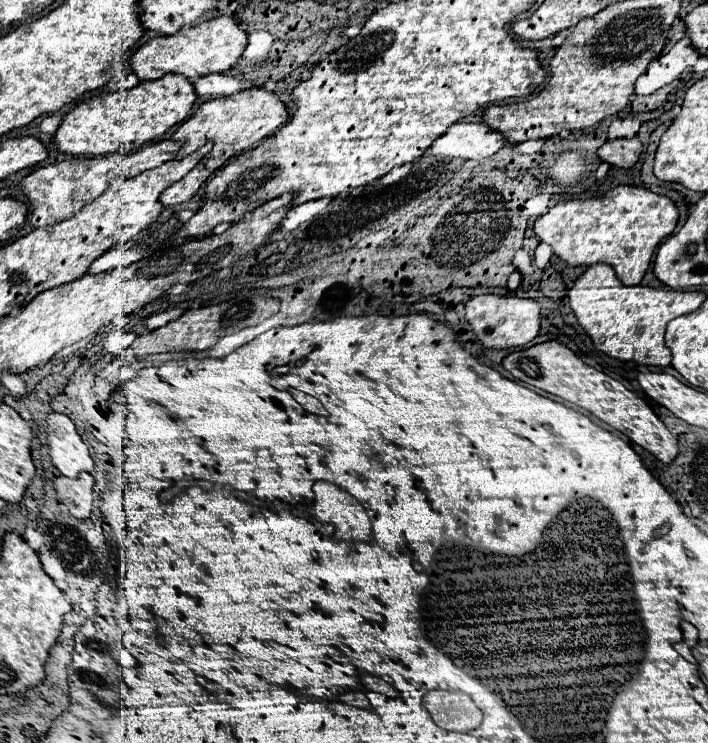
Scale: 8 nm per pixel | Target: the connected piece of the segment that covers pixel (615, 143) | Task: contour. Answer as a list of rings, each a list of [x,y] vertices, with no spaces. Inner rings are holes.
[[[621,138],[621,140],[611,140],[611,142],[605,142],[599,150],[597,150],[597,156],[611,164],[611,166],[619,166],[619,168],[631,168],[639,156],[643,152],[643,144],[639,142],[639,138]]]

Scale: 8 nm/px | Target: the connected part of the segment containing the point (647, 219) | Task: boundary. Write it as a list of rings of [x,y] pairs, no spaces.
[[[617,186],[609,190],[603,198],[557,202],[547,214],[535,220],[535,234],[541,238],[541,242],[549,244],[553,252],[569,266],[591,266],[591,264],[603,262],[613,266],[613,270],[617,272],[617,278],[625,286],[633,286],[643,280],[655,248],[675,230],[677,220],[679,220],[677,206],[671,198],[637,186]]]

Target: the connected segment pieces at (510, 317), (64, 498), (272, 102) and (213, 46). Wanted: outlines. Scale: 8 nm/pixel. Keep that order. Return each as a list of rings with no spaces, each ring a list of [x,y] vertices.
[[[483,294],[475,296],[465,304],[465,318],[471,324],[471,330],[487,348],[517,348],[531,342],[541,328],[541,308],[535,300],[517,298],[517,296],[495,296]]]
[[[83,472],[79,478],[55,478],[55,490],[59,496],[59,502],[67,506],[67,510],[79,518],[85,520],[91,514],[91,490],[93,490],[93,476]]]
[[[257,86],[251,90],[237,92],[233,96],[203,102],[197,108],[197,114],[193,114],[189,120],[185,120],[181,124],[181,128],[173,134],[173,140],[183,140],[183,148],[181,148],[181,152],[177,152],[179,158],[195,152],[209,140],[213,142],[213,148],[209,150],[209,154],[205,154],[205,158],[201,158],[201,162],[185,178],[181,178],[173,186],[165,188],[159,196],[159,202],[163,206],[173,206],[173,204],[181,204],[181,202],[189,200],[199,190],[199,186],[211,178],[211,174],[215,170],[225,166],[225,162],[229,158],[233,158],[249,148],[259,146],[267,136],[271,136],[287,120],[289,120],[289,114],[287,114],[287,108],[281,102],[281,98],[275,92],[267,92]]]
[[[229,16],[213,18],[209,22],[197,24],[189,30],[181,30],[173,36],[159,36],[145,42],[129,60],[129,67],[139,80],[157,80],[167,72],[181,74],[191,82],[199,76],[225,72],[241,58],[247,46],[247,34],[237,26],[237,22]]]

